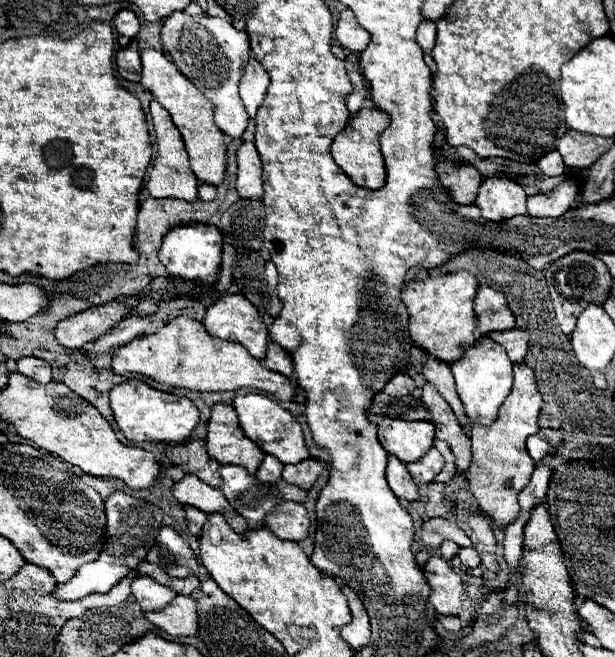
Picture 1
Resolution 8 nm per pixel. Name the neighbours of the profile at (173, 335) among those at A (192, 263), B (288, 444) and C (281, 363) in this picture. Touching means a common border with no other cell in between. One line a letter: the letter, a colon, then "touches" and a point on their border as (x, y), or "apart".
A: apart
B: touches (266, 394)
C: touches (274, 371)

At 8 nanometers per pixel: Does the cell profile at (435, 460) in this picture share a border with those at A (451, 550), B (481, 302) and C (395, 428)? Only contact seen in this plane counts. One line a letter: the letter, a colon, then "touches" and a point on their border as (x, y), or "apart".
A: apart
B: apart
C: touches (421, 456)

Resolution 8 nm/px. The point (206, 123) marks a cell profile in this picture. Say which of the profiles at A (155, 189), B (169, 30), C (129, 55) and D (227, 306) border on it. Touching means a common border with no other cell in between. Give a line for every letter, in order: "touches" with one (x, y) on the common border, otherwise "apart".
A: touches (181, 137)
B: touches (197, 89)
C: touches (141, 64)
D: apart

